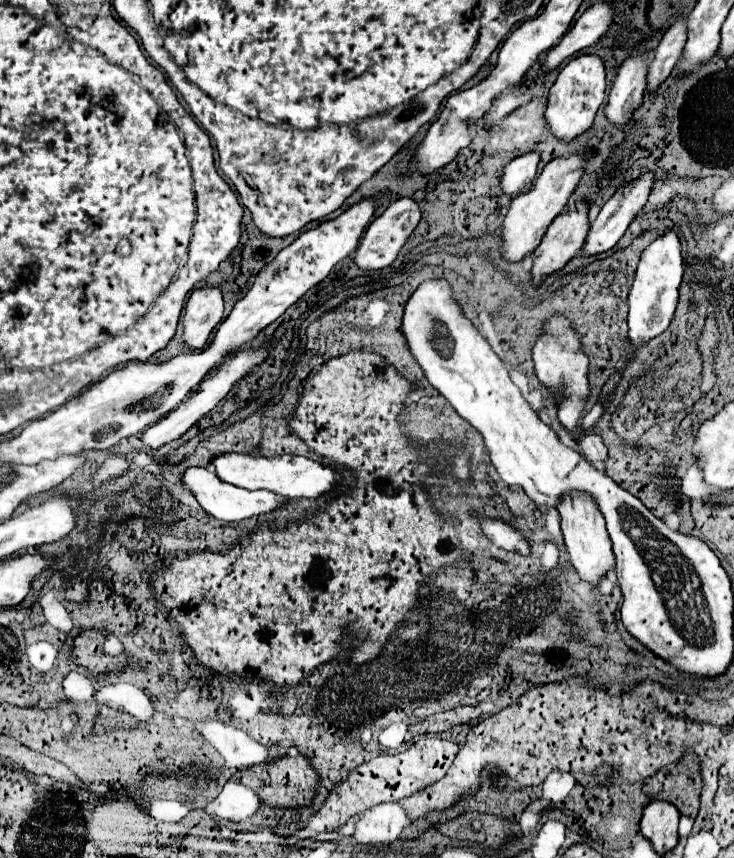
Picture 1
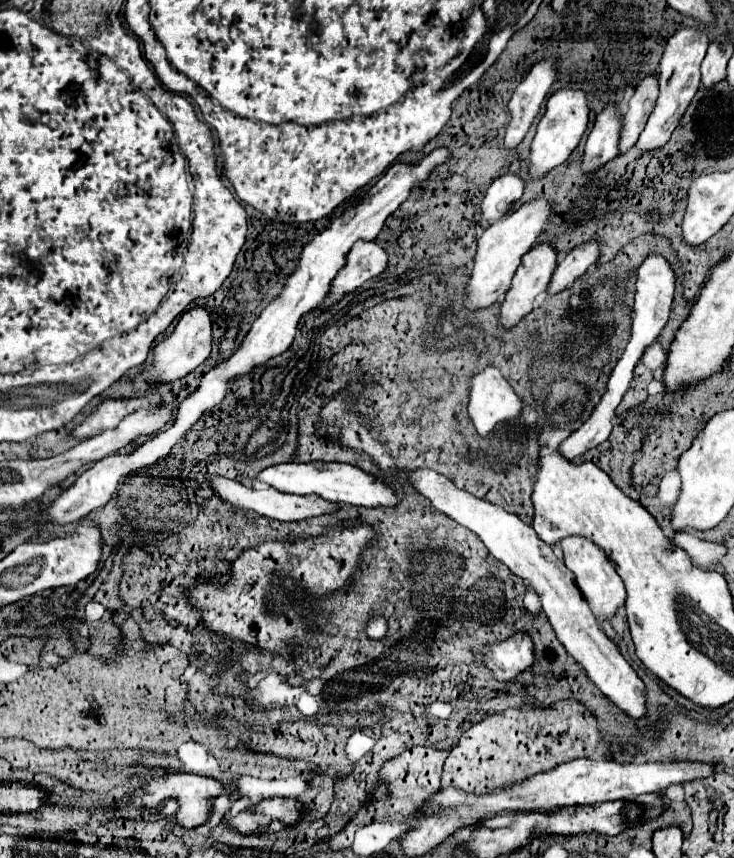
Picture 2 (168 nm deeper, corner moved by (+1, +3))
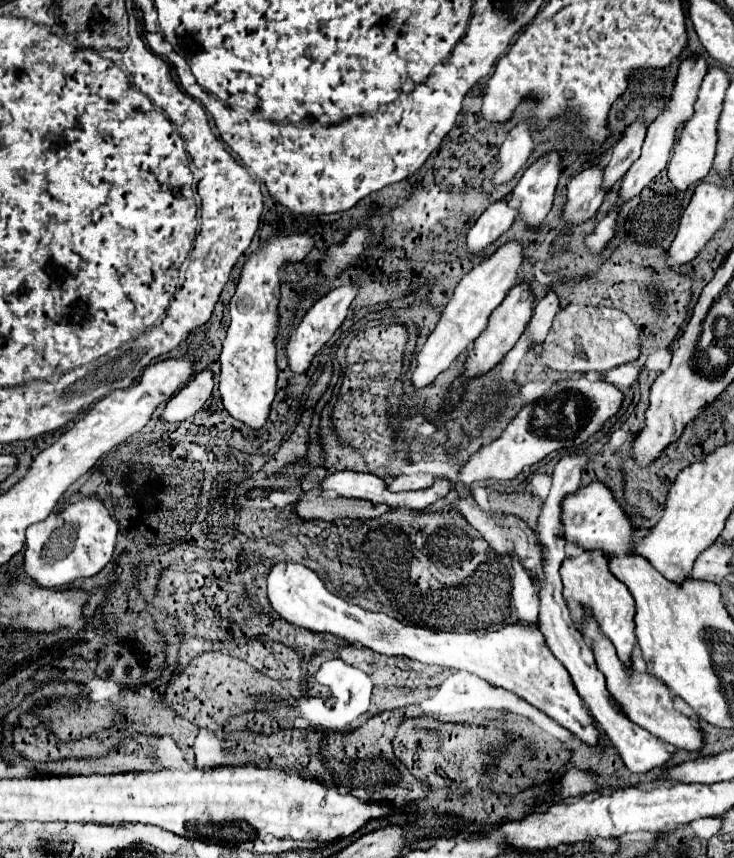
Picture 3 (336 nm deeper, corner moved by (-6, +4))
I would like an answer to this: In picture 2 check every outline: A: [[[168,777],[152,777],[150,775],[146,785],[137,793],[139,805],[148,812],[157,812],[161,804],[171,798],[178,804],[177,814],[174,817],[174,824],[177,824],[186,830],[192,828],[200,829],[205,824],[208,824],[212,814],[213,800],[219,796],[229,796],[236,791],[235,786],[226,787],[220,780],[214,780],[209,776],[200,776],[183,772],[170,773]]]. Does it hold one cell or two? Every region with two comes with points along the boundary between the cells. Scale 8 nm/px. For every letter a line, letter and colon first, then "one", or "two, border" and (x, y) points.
A: one

